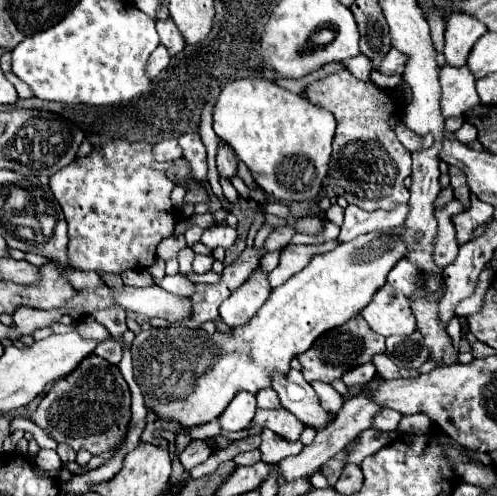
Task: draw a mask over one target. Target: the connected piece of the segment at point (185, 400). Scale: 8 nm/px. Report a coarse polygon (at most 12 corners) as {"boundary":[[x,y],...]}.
{"boundary":[[403,226],[317,254],[247,324],[135,336],[147,410],[191,430],[371,302]]}

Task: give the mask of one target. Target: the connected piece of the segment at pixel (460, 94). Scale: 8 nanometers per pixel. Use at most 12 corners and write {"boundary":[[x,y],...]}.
{"boundary":[[443,66],[443,118],[461,116],[481,100],[467,66]]}

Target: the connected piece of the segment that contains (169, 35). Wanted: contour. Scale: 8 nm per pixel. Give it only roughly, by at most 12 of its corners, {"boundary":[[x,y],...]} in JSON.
{"boundary":[[173,20],[157,22],[161,44],[179,54],[185,40]]}

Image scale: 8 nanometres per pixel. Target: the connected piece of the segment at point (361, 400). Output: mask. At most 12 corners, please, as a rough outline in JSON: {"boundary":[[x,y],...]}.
{"boundary":[[363,390],[343,404],[297,456],[279,462],[279,480],[315,474],[381,410]]}

